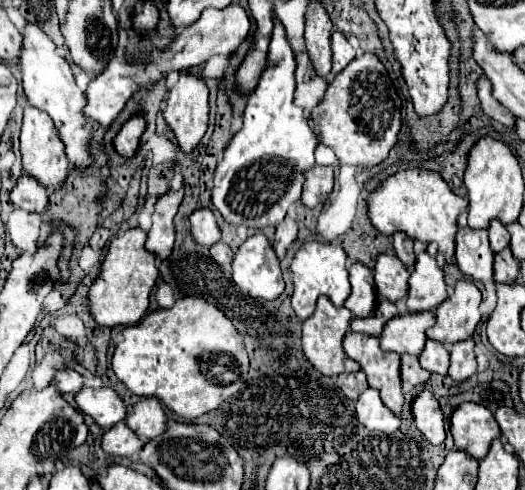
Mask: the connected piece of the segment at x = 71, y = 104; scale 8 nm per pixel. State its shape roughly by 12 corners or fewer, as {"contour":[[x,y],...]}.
{"contour":[[23,28],[29,104],[47,112],[73,166],[89,166],[85,94],[53,40]]}

